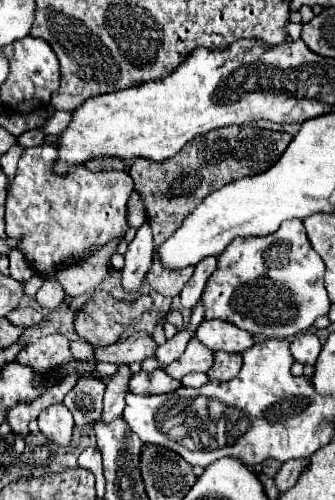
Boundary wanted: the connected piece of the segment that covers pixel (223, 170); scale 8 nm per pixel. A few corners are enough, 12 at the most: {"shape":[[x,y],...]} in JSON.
{"shape":[[228,126],[134,160],[154,244],[210,190],[274,166],[292,134]]}

